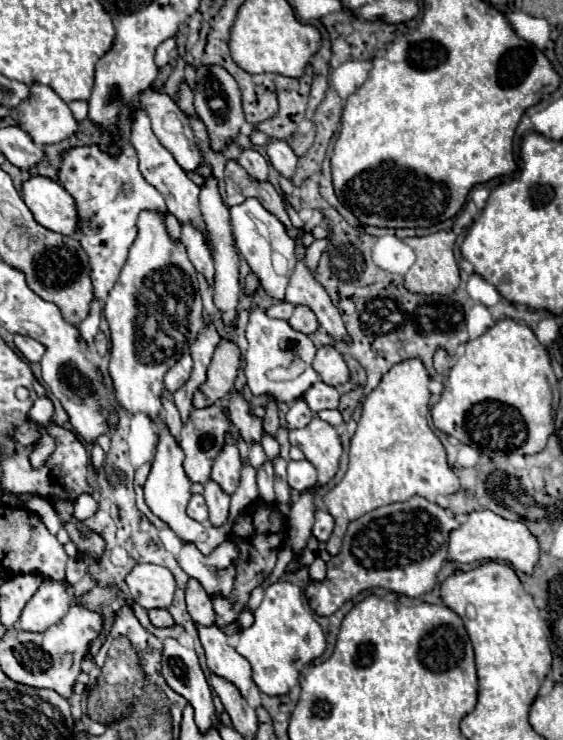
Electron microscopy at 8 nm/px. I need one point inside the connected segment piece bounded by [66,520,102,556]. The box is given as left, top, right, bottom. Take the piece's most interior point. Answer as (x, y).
(91, 544)

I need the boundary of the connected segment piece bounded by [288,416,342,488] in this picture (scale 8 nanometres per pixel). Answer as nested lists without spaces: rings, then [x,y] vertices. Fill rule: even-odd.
[[[314,416],[314,420],[304,426],[290,430],[290,444],[300,448],[308,462],[312,462],[318,470],[318,488],[328,484],[336,472],[342,456],[342,442],[334,426]]]

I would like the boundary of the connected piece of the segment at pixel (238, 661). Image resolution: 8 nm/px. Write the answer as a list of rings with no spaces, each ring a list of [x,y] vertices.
[[[216,624],[214,628],[198,628],[198,634],[206,650],[206,662],[210,672],[234,684],[246,698],[250,688],[254,686],[250,662],[228,644],[226,634]]]

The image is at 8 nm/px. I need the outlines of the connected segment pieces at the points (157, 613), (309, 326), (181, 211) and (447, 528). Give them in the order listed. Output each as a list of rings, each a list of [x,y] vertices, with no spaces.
[[[150,610],[148,616],[150,616],[150,622],[156,628],[170,628],[170,626],[174,626],[174,620],[172,620],[168,610]]]
[[[296,306],[296,310],[294,310],[292,318],[288,320],[288,324],[290,324],[294,330],[302,332],[302,334],[312,334],[312,332],[316,332],[316,330],[320,328],[314,312],[312,312],[308,306]]]
[[[138,110],[136,116],[134,116],[134,124],[132,124],[132,146],[138,152],[142,176],[154,188],[158,188],[158,192],[162,192],[162,196],[166,200],[168,214],[176,216],[180,224],[190,224],[196,230],[200,230],[202,236],[204,236],[204,240],[206,240],[206,244],[210,246],[210,252],[212,252],[212,244],[210,244],[210,238],[208,238],[208,230],[206,230],[206,224],[204,224],[204,218],[202,218],[202,212],[200,212],[200,200],[198,200],[200,188],[186,176],[186,172],[178,166],[178,162],[174,160],[174,156],[158,142],[158,138],[154,136],[154,132],[150,128],[150,120],[148,120],[148,116],[146,116],[144,110]]]
[[[412,496],[408,502],[388,504],[360,516],[348,526],[340,552],[326,564],[326,580],[308,584],[306,596],[310,608],[320,616],[330,616],[346,600],[376,586],[410,598],[430,592],[436,586],[440,568],[448,562],[448,536],[458,526],[450,510],[422,496]]]

